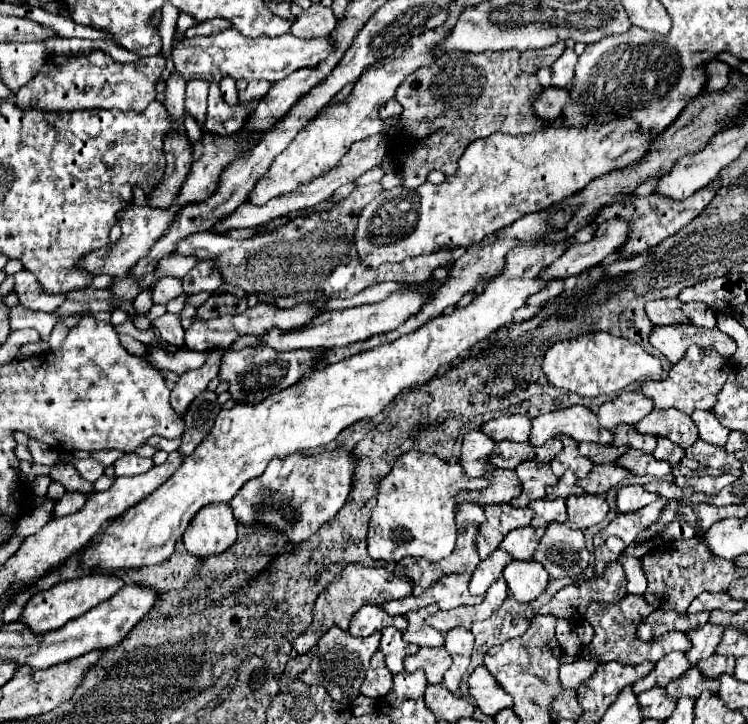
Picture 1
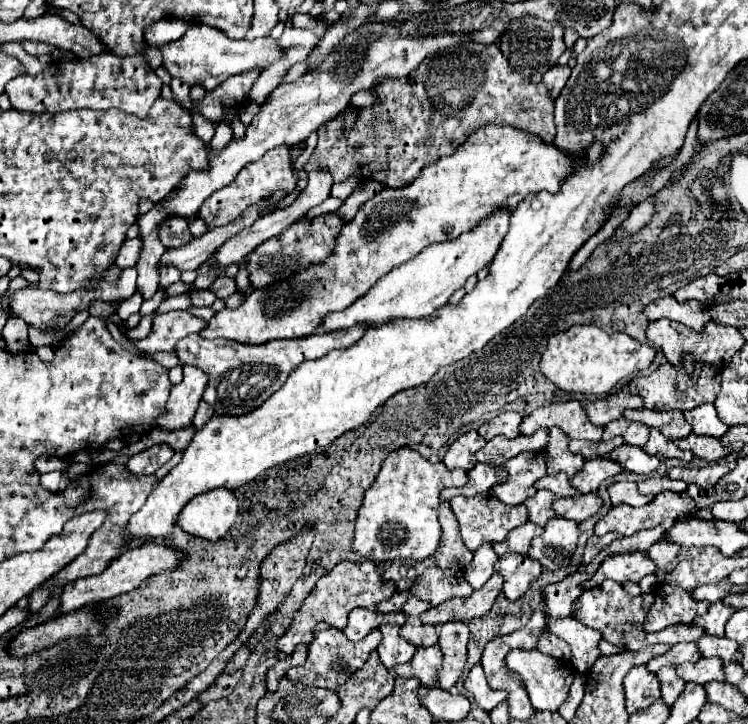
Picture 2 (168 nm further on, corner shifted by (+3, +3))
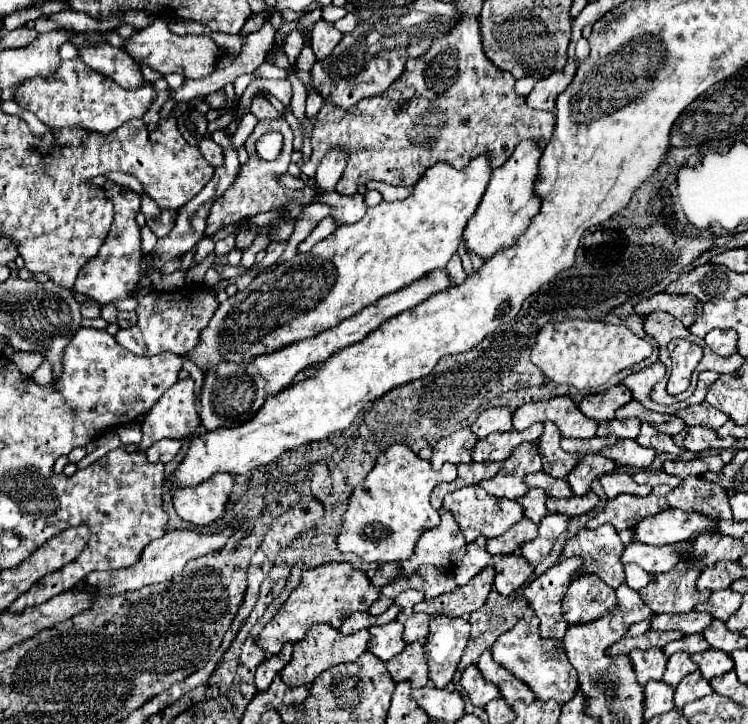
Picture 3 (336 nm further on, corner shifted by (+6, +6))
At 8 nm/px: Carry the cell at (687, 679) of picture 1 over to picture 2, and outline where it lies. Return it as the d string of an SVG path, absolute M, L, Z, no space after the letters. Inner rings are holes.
M701 658L695 664L681 664L677 666L677 676L685 682L707 684L711 680L723 680L723 662L719 658Z

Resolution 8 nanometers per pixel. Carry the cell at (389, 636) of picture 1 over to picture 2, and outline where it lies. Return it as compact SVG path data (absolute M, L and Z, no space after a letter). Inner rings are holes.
M381 624L379 630L381 630L381 634L383 634L383 640L381 640L381 644L377 646L377 652L379 652L381 662L385 664L385 668L393 670L397 664L407 662L409 658L413 658L415 646L399 634L399 626Z

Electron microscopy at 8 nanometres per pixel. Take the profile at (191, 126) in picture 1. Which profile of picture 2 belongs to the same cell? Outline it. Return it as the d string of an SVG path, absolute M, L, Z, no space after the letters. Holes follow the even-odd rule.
M171 80L171 90L173 90L173 100L177 100L177 104L181 104L181 108L189 108L193 110L193 102L189 98L189 84L185 84L183 80Z

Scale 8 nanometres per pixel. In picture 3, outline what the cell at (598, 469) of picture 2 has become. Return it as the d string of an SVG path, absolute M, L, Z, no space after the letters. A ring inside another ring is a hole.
M586 455L580 457L578 465L570 471L568 475L568 483L574 491L574 495L584 495L590 491L590 483L606 473L614 471L614 461L602 457L602 455Z

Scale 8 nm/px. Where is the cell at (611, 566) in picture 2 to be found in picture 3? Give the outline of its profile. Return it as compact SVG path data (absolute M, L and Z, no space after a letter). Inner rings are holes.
M682 541L678 545L664 545L664 547L652 547L644 543L630 543L626 545L622 553L622 563L636 563L648 573L668 573L682 557L686 557L690 545L694 541Z

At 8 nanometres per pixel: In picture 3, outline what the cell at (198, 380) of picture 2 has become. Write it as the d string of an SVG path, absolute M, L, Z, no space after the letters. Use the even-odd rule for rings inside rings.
M180 379L150 409L142 423L142 441L138 451L146 451L160 439L184 439L200 425L198 405L194 401L194 381Z

